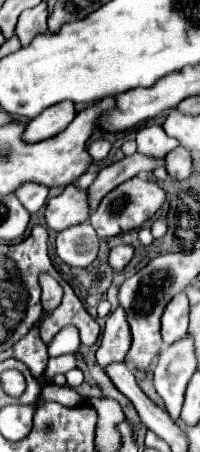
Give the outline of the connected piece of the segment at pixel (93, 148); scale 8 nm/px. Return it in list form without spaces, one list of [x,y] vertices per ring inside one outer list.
[[[95,140],[95,142],[91,142],[91,146],[89,146],[89,154],[91,154],[91,158],[93,158],[95,162],[103,160],[103,158],[109,154],[109,150],[111,150],[111,144],[109,144],[107,140]]]

